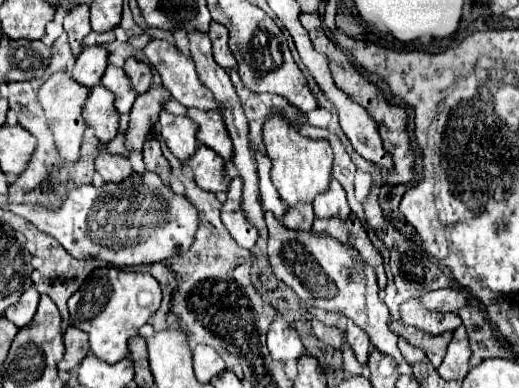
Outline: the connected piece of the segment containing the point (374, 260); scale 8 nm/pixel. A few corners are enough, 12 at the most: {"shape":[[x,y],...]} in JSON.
{"shape":[[350,215],[316,219],[314,235],[352,245],[374,267],[378,287],[386,287],[382,255],[372,247],[362,223]]}

